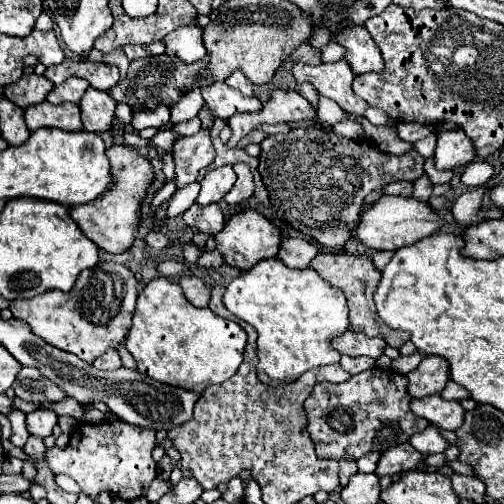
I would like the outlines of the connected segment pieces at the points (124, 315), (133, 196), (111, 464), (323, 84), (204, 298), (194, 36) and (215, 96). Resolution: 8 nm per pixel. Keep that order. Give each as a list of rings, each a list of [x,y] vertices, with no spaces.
[[[102,262],[90,270],[84,270],[70,292],[50,290],[28,300],[12,300],[10,310],[14,318],[30,324],[32,332],[44,342],[72,352],[78,358],[92,362],[108,348],[116,348],[132,326],[132,314],[136,308],[138,282],[134,272],[122,264]]]
[[[110,146],[106,150],[106,156],[110,160],[112,176],[116,180],[112,192],[108,192],[108,196],[102,196],[100,200],[94,200],[92,204],[82,204],[76,208],[70,208],[70,216],[80,226],[80,230],[92,242],[98,244],[100,250],[110,252],[110,254],[122,254],[132,246],[132,242],[138,234],[140,204],[142,204],[142,198],[146,198],[146,192],[154,180],[154,170],[152,170],[150,160],[140,156],[130,146]]]
[[[104,420],[98,424],[82,422],[72,432],[70,444],[66,448],[52,446],[46,450],[46,460],[54,474],[66,474],[74,478],[86,496],[98,496],[100,492],[110,492],[122,500],[134,500],[144,496],[152,480],[158,476],[156,462],[152,460],[154,446],[156,438],[152,428],[132,426],[122,420],[118,422]]]
[[[346,60],[332,64],[318,64],[318,66],[298,62],[290,72],[298,84],[310,82],[318,90],[318,94],[336,100],[340,108],[346,112],[362,116],[364,110],[368,108],[368,104],[362,98],[358,98],[352,90],[354,74]]]
[[[188,274],[188,276],[182,276],[180,282],[178,282],[184,290],[184,296],[196,306],[196,308],[206,308],[208,306],[208,300],[210,300],[210,284],[204,282],[200,276],[194,276],[194,274]]]
[[[178,28],[176,32],[168,34],[164,38],[166,44],[166,54],[176,56],[178,60],[190,64],[206,56],[206,48],[202,42],[202,30],[198,28]]]
[[[214,82],[210,86],[204,86],[202,96],[204,96],[206,104],[210,106],[212,114],[222,120],[228,120],[234,114],[254,112],[254,110],[262,108],[262,102],[256,96],[248,98],[242,92],[230,88],[226,82]]]

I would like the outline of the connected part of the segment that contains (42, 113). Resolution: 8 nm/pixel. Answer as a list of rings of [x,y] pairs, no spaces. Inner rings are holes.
[[[36,104],[32,108],[26,108],[26,126],[30,132],[38,128],[60,128],[68,132],[82,130],[80,120],[80,108],[76,104]]]

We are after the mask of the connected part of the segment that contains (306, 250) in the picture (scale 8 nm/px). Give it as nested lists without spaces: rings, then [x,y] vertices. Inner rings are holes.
[[[286,238],[284,244],[280,246],[278,260],[282,260],[288,268],[308,268],[310,260],[318,254],[318,248],[302,238]]]

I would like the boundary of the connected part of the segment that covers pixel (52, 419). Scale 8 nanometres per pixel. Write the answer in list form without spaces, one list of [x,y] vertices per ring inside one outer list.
[[[34,410],[26,416],[26,422],[28,422],[28,432],[32,436],[46,438],[52,434],[52,428],[56,426],[58,416],[52,410]]]

